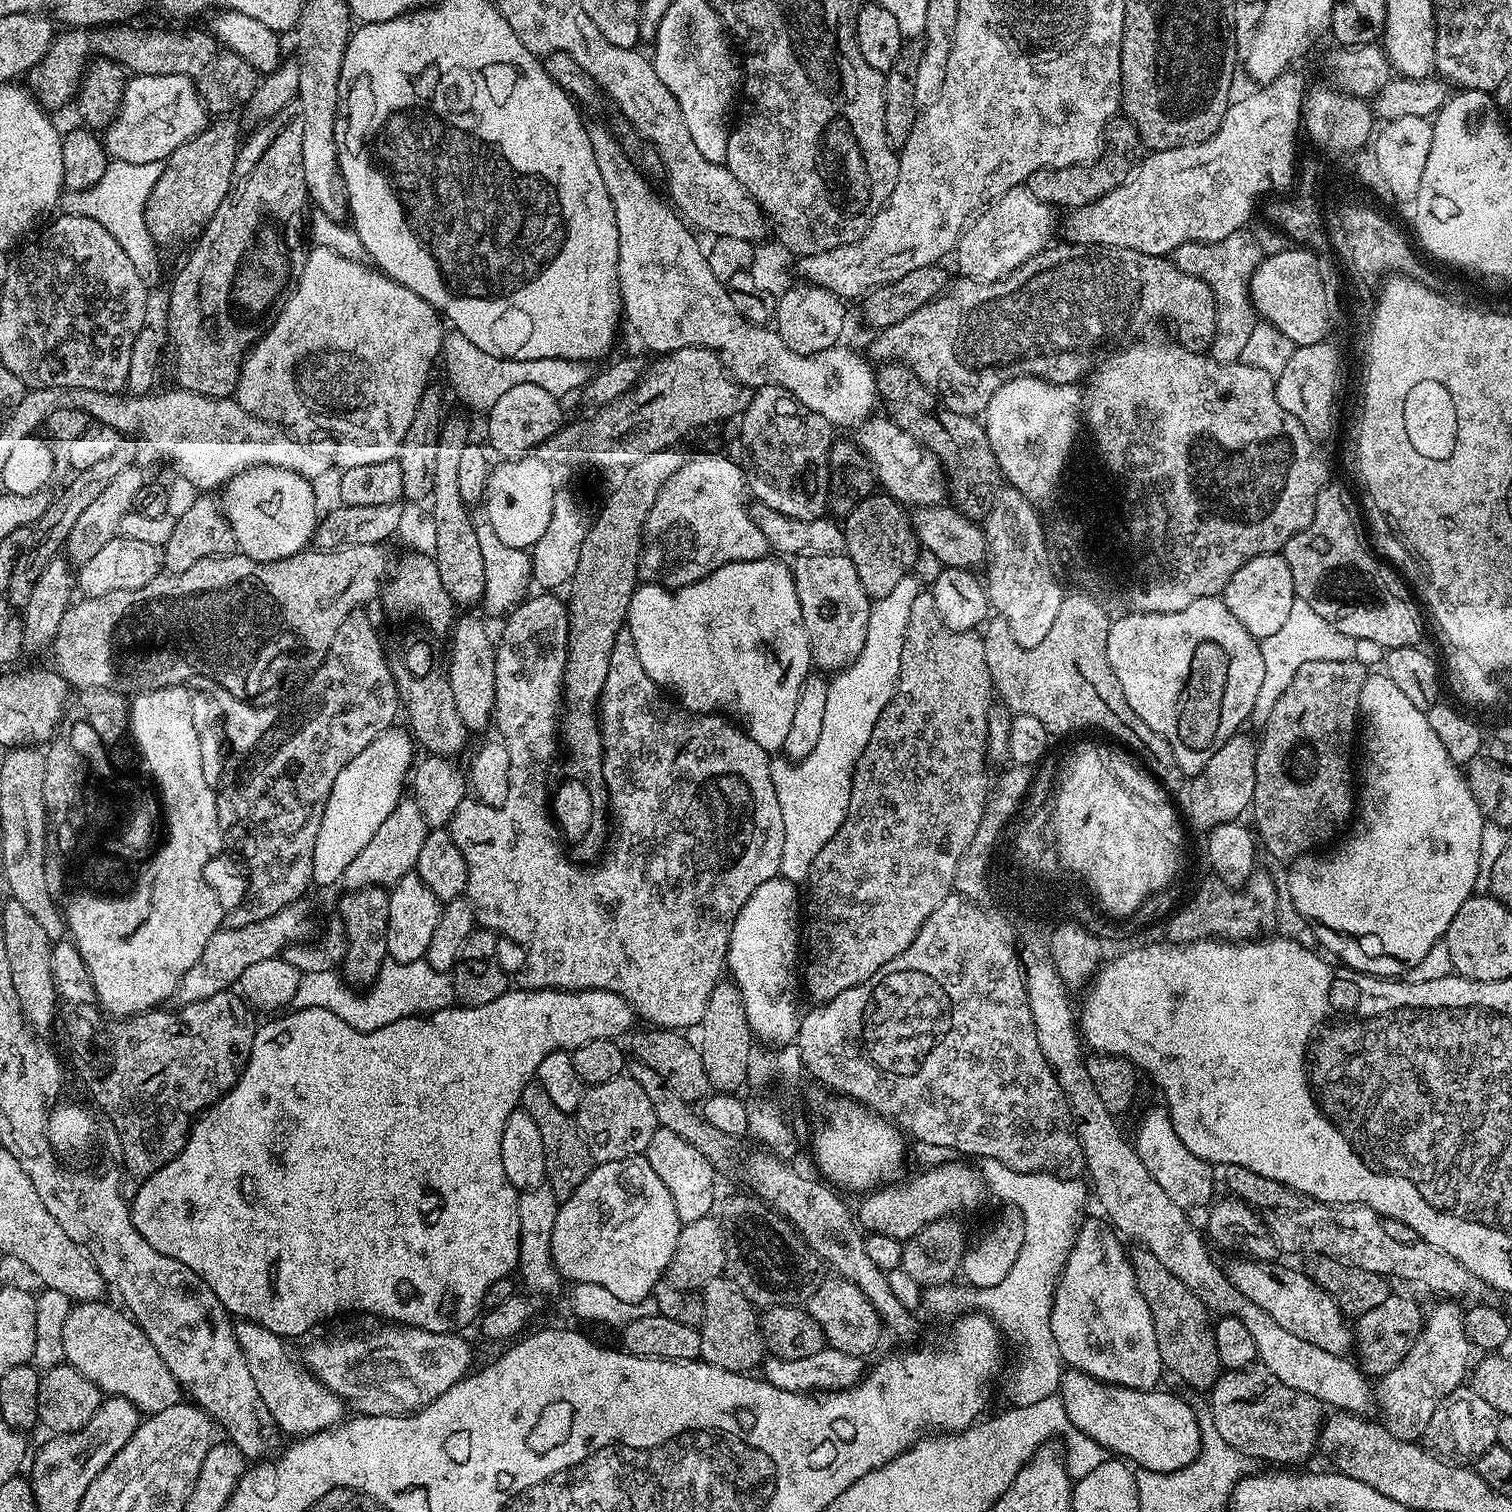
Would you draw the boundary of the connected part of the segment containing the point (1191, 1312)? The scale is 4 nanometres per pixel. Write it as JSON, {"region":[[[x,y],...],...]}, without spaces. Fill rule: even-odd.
{"region":[[[1139,1246],[1133,1247],[1133,1249],[1130,1252],[1130,1259],[1134,1278],[1138,1282],[1138,1290],[1142,1290],[1142,1298],[1146,1298],[1146,1306],[1150,1306],[1150,1318],[1154,1318],[1154,1334],[1158,1338],[1158,1354],[1162,1354],[1165,1369],[1169,1373],[1173,1372],[1182,1383],[1189,1384],[1192,1388],[1211,1389],[1222,1369],[1212,1333],[1213,1325],[1210,1320],[1208,1324],[1209,1309],[1205,1308],[1201,1300],[1194,1294],[1194,1290],[1190,1290],[1190,1286],[1186,1286],[1186,1282],[1174,1278],[1174,1274],[1170,1274],[1170,1270],[1166,1270],[1166,1266],[1162,1266],[1162,1262],[1158,1262],[1158,1258],[1154,1258],[1154,1254],[1150,1254],[1150,1250]]]}

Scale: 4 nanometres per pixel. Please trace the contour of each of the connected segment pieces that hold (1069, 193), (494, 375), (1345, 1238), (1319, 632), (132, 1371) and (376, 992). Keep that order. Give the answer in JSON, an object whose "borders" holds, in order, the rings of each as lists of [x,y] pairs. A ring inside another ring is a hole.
{"borders":[[[[1117,114],[1108,121],[1108,127],[1104,129],[1104,144],[1106,147],[1099,157],[1089,163],[1071,164],[1065,168],[1034,170],[1034,174],[1030,174],[1026,182],[1030,194],[1034,194],[1038,202],[1053,205],[1057,209],[1075,210],[1114,190],[1117,184],[1132,175],[1138,163],[1136,151],[1141,151],[1142,148],[1140,135],[1127,116]]],[[[452,330],[444,337],[442,349],[442,365],[448,375],[448,384],[452,392],[468,408],[480,414],[486,414],[514,386],[533,384],[542,386],[546,394],[554,394],[558,398],[565,398],[572,391],[583,389],[590,379],[589,365],[579,360],[563,360],[562,358],[538,358],[537,360],[507,360],[498,358],[494,354],[486,354],[486,350],[478,350],[470,338],[460,332]]],[[[1315,1202],[1309,1203],[1303,1208],[1294,1210],[1293,1212],[1270,1212],[1267,1213],[1266,1223],[1268,1225],[1268,1231],[1272,1233],[1273,1240],[1276,1241],[1276,1247],[1281,1253],[1284,1252],[1308,1252],[1312,1256],[1332,1256],[1335,1260],[1343,1260],[1347,1263],[1358,1266],[1362,1270],[1370,1270],[1371,1272],[1377,1272],[1378,1275],[1396,1280],[1417,1280],[1424,1288],[1429,1288],[1432,1292],[1444,1292],[1440,1294],[1447,1294],[1452,1298],[1460,1298],[1456,1296],[1476,1296],[1472,1298],[1484,1298],[1486,1294],[1489,1295],[1490,1289],[1486,1282],[1482,1282],[1482,1278],[1478,1278],[1478,1274],[1470,1274],[1470,1270],[1466,1270],[1466,1266],[1462,1266],[1462,1262],[1458,1262],[1458,1258],[1450,1258],[1450,1254],[1446,1254],[1446,1250],[1438,1250],[1438,1246],[1428,1244],[1425,1240],[1417,1239],[1413,1244],[1407,1244],[1406,1242],[1397,1242],[1392,1240],[1386,1234],[1386,1230],[1382,1230],[1382,1219],[1377,1216],[1374,1210],[1370,1210],[1365,1204],[1318,1204]]],[[[1297,599],[1294,606],[1290,606],[1290,614],[1286,617],[1286,623],[1275,634],[1270,634],[1270,638],[1260,641],[1262,662],[1266,666],[1266,675],[1262,678],[1262,687],[1258,690],[1258,698],[1254,698],[1254,710],[1250,717],[1251,727],[1256,727],[1256,730],[1263,729],[1264,723],[1270,718],[1270,710],[1274,710],[1274,702],[1278,702],[1282,690],[1286,690],[1286,686],[1290,686],[1294,674],[1298,674],[1298,666],[1302,666],[1306,662],[1350,660],[1354,654],[1355,641],[1354,638],[1350,638],[1350,634],[1342,634],[1337,628],[1330,626],[1330,622],[1326,622],[1326,618],[1319,616],[1315,610],[1310,610],[1310,606],[1306,606],[1306,602]]],[[[80,1302],[69,1310],[62,1328],[65,1361],[77,1368],[86,1378],[90,1378],[90,1382],[94,1382],[100,1387],[101,1393],[126,1398],[141,1414],[161,1412],[181,1403],[180,1383],[170,1372],[170,1366],[162,1360],[162,1354],[158,1354],[158,1350],[154,1348],[154,1342],[150,1342],[150,1338],[146,1338],[144,1331],[127,1311],[121,1310],[119,1307],[117,1307],[118,1309],[111,1308],[110,1305],[104,1303]]],[[[387,959],[382,970],[378,970],[375,980],[363,990],[343,983],[335,971],[303,973],[291,1007],[330,1010],[330,1014],[338,1014],[342,1022],[354,1026],[354,1030],[373,1032],[404,1016],[427,1016],[455,1004],[456,995],[449,973],[434,970],[434,966],[430,966],[425,959],[414,962],[394,962]]]]}

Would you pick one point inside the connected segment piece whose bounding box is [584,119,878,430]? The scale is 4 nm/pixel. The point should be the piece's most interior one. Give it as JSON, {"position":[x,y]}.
{"position":[667,291]}

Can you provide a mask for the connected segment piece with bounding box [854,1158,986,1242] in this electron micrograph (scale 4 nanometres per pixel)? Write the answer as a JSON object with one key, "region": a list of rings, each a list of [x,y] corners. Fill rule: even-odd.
{"region":[[[948,1158],[945,1164],[936,1164],[913,1180],[905,1179],[895,1186],[882,1186],[863,1197],[854,1212],[861,1229],[868,1234],[886,1234],[901,1242],[911,1241],[926,1225],[941,1218],[956,1218],[960,1211],[972,1212],[984,1200],[986,1185],[979,1167],[960,1158]],[[964,1163],[964,1164],[963,1164]],[[905,1183],[905,1184],[904,1184]],[[897,1187],[897,1188],[896,1188]]]}

